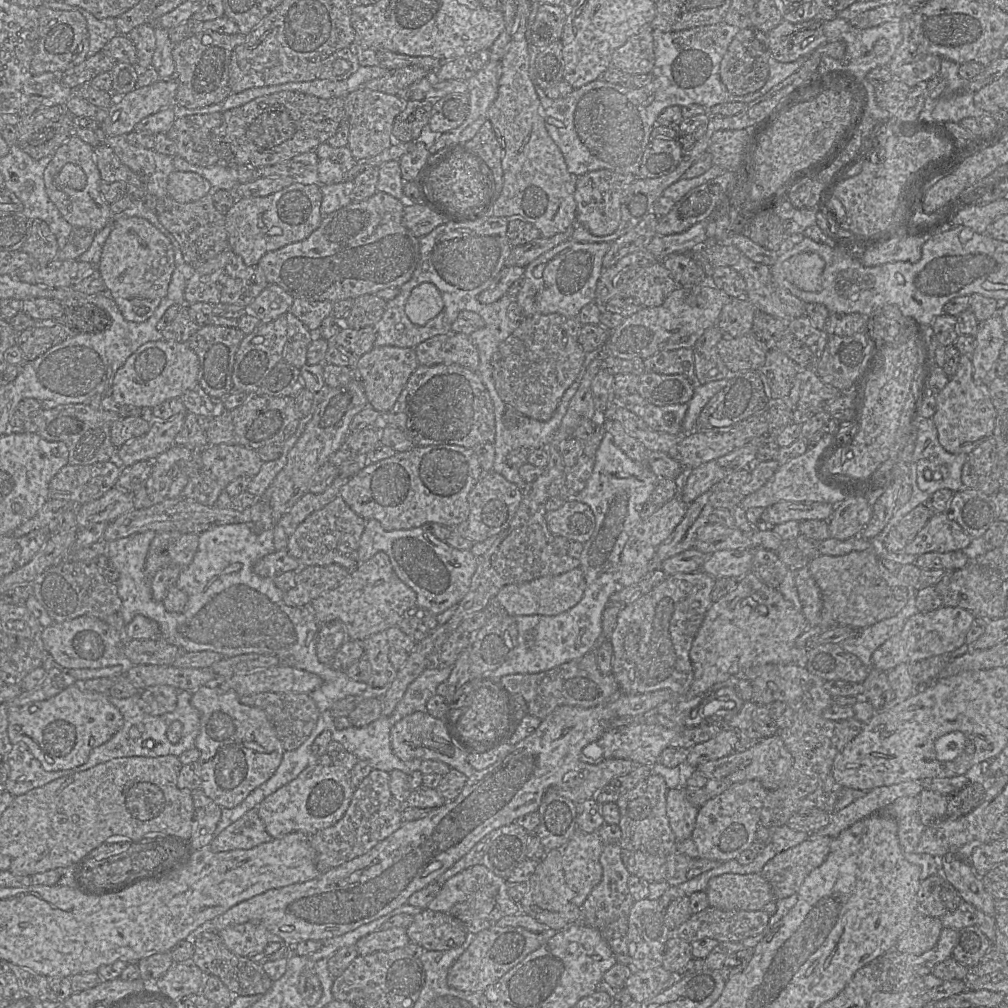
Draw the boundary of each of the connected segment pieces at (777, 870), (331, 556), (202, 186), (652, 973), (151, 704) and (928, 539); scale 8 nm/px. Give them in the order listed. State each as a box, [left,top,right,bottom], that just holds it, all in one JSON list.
[[760,836,833,899],[285,495,366,570],[167,170,212,203],[624,966,671,1003],[138,685,177,715],[904,513,972,556]]

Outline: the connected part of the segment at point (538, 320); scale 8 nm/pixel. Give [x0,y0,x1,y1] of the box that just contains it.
[491,313,586,421]

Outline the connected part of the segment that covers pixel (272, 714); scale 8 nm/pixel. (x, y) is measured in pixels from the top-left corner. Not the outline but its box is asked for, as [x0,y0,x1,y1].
[239,692,320,751]

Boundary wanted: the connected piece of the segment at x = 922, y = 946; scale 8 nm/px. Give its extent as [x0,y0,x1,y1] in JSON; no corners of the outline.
[896,913,944,955]

